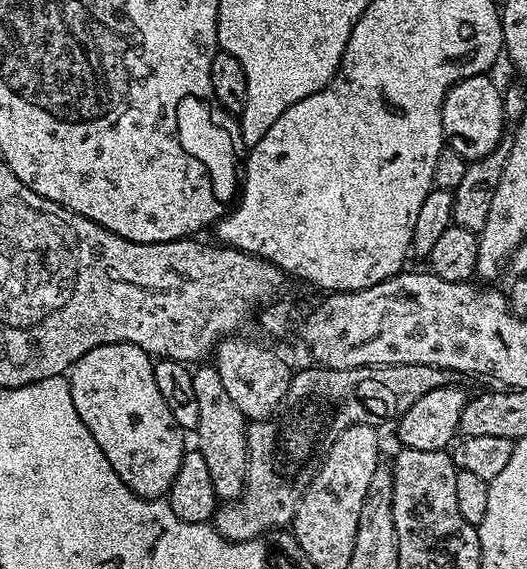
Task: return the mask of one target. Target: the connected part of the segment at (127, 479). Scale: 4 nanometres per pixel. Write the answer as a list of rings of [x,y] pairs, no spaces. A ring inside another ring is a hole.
[[[105,344],[88,350],[84,358],[80,358],[70,367],[68,373],[76,414],[80,414],[84,426],[88,426],[100,450],[104,450],[104,458],[108,458],[112,470],[116,470],[120,482],[124,482],[124,486],[141,498],[162,498],[169,493],[188,448],[182,441],[183,429],[178,427],[176,418],[172,418],[172,410],[168,410],[164,397],[156,386],[154,365],[155,361],[150,353],[140,346]]]

